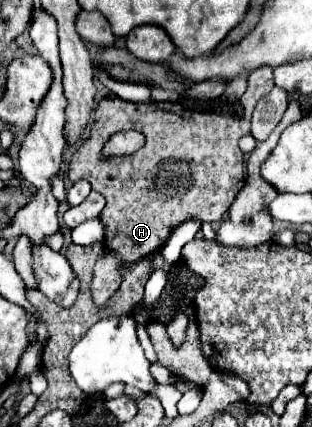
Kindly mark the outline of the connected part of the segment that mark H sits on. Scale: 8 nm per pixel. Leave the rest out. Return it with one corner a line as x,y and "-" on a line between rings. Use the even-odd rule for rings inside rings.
255,69
247,83
247,91
239,99
239,117
229,113
195,111
171,101
129,103
115,95
107,95
99,101
91,137
77,149
69,163
69,179
73,183
85,177
91,187
107,199
107,205
99,215
105,231
107,253
95,263
91,281
91,299
99,309
105,309
113,293
119,289
119,277
123,277
119,265
123,265
123,261
139,261
139,257
159,251
171,231
191,217
215,223
227,213
245,184
245,155
238,142
249,133
255,103
275,87
273,69
-
129,129
145,135
145,145
139,153
101,161
101,147
109,135
-
143,195
147,195
147,199
143,199

